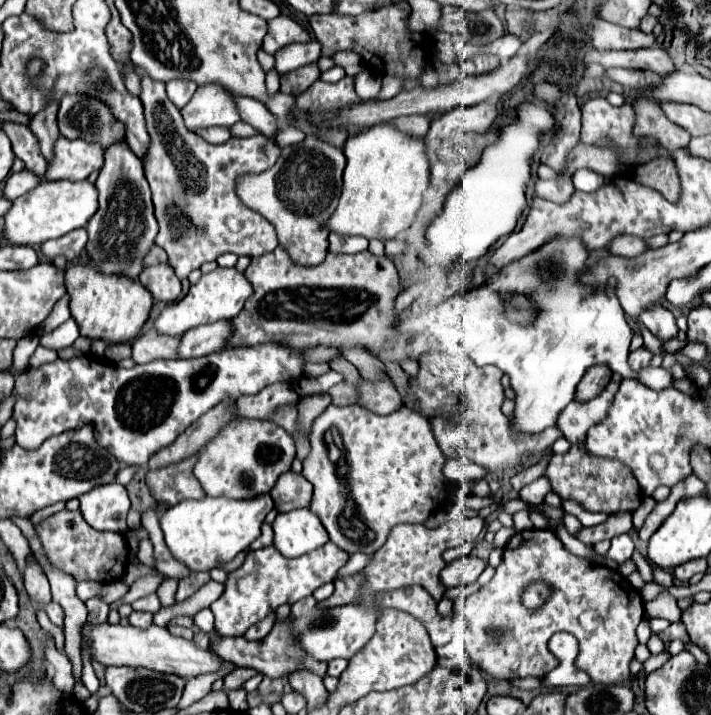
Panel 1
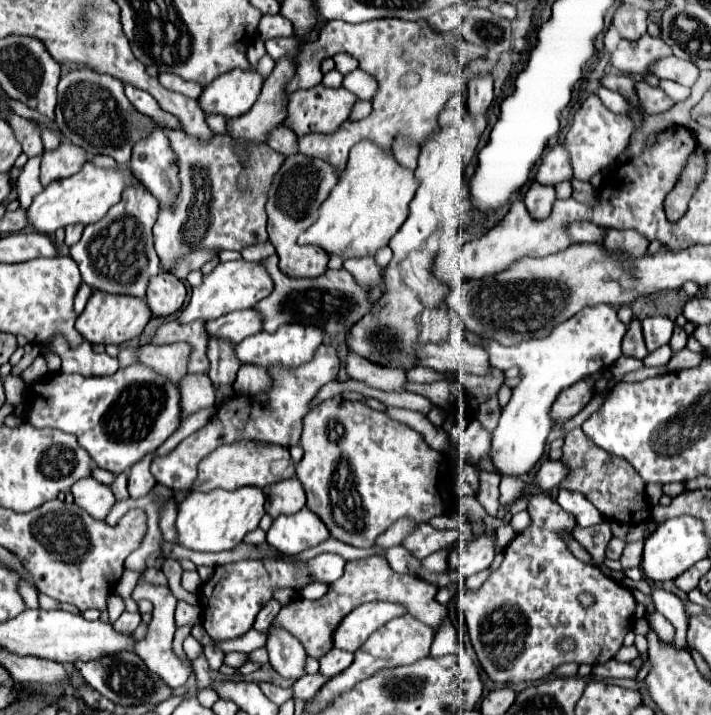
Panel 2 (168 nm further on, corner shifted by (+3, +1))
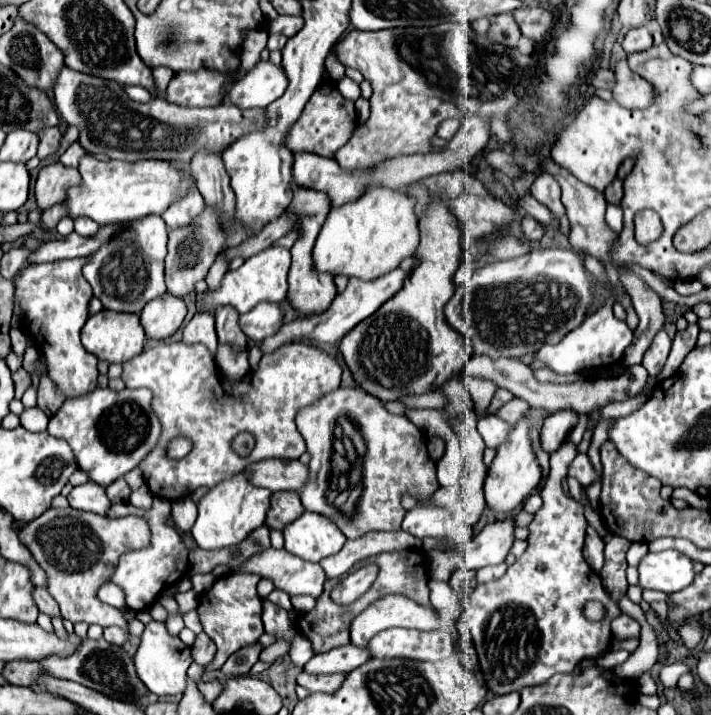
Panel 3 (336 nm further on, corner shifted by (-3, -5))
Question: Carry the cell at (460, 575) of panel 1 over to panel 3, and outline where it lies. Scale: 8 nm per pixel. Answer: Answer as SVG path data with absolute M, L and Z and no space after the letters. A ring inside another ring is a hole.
M503 519L485 525L483 531L473 539L471 549L463 553L463 565L467 569L481 569L485 565L503 563L515 541L513 529L515 519Z

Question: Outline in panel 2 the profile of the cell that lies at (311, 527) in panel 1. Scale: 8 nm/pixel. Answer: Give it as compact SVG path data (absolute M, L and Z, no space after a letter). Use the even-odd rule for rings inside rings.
M307 507L295 515L279 515L267 531L267 543L283 555L297 555L329 537L323 521Z

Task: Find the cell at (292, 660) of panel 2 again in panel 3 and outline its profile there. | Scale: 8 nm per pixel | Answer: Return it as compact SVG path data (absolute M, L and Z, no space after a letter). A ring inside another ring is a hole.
M263 599L263 613L261 613L261 619L263 619L263 627L267 633L275 633L277 639L287 639L291 641L295 637L295 629L291 627L289 623L289 617L287 617L287 611L279 605L273 605L269 599Z

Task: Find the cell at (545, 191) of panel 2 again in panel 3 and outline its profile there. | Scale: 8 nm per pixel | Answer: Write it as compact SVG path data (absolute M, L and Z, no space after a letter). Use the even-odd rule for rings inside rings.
M529 215L523 217L521 231L523 231L525 239L529 239L529 241L539 241L543 237L543 227L533 217L529 217Z

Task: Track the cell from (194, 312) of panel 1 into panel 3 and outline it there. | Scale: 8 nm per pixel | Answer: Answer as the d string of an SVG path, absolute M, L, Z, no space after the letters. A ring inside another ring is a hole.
M269 247L253 257L247 257L245 263L235 269L235 271L227 271L227 275L223 277L221 289L217 291L209 291L203 299L203 307L205 311L213 313L219 305L233 305L239 313L247 313L251 311L257 303L261 301L275 301L281 303L285 301L287 295L287 271L289 271L289 263L291 263L291 253L285 247Z

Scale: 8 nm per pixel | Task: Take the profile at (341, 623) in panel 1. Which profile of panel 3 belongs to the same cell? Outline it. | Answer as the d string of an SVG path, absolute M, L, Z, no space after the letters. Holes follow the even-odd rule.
M385 595L353 619L351 643L365 647L373 635L389 627L435 631L441 629L441 619L431 605L413 603L405 595Z

